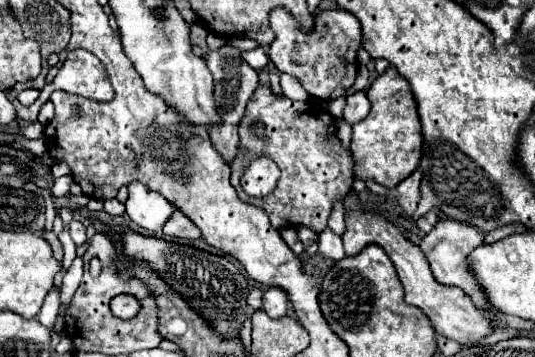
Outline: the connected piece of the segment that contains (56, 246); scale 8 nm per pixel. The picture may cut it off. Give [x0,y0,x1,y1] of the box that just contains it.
[43,232,63,262]

